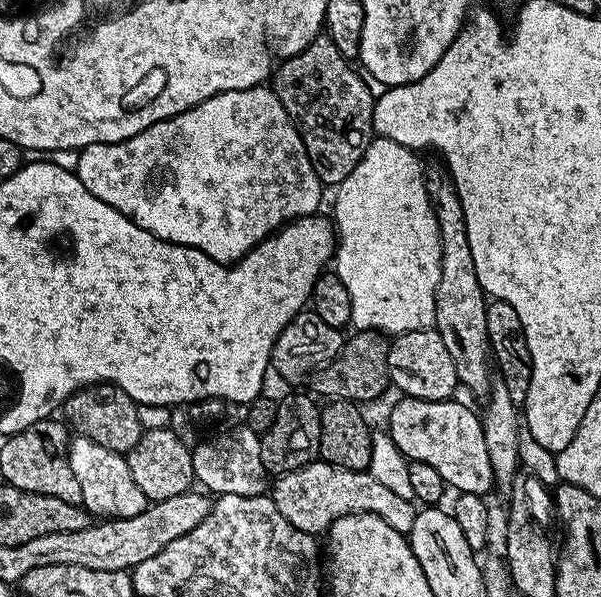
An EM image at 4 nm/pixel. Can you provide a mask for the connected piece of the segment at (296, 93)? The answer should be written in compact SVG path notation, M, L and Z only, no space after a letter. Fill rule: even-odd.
M321 33L309 46L301 49L301 53L280 62L271 78L272 91L281 105L285 105L285 113L289 113L305 145L305 153L309 154L313 173L317 173L318 179L327 187L337 187L353 169L357 169L361 157L365 157L365 149L375 135L373 109L376 98L371 95L360 72L351 67L354 67L352 60L346 59L337 50L337 45L333 45L326 33Z

